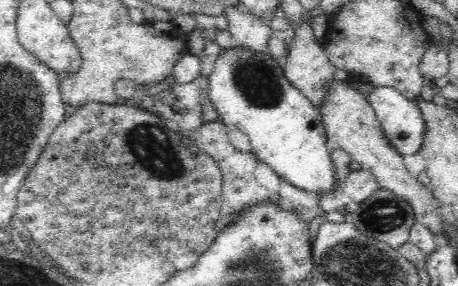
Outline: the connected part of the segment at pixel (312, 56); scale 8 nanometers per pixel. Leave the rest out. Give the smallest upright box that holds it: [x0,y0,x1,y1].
[282,18,337,111]

